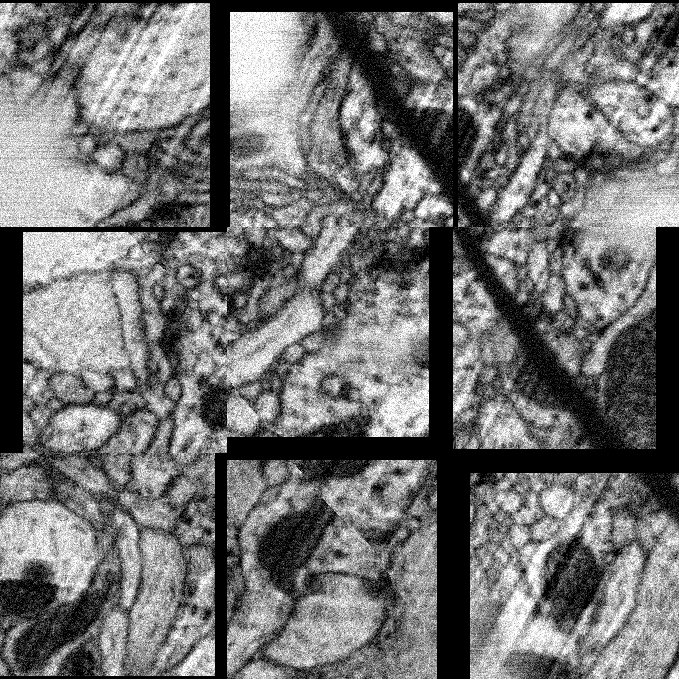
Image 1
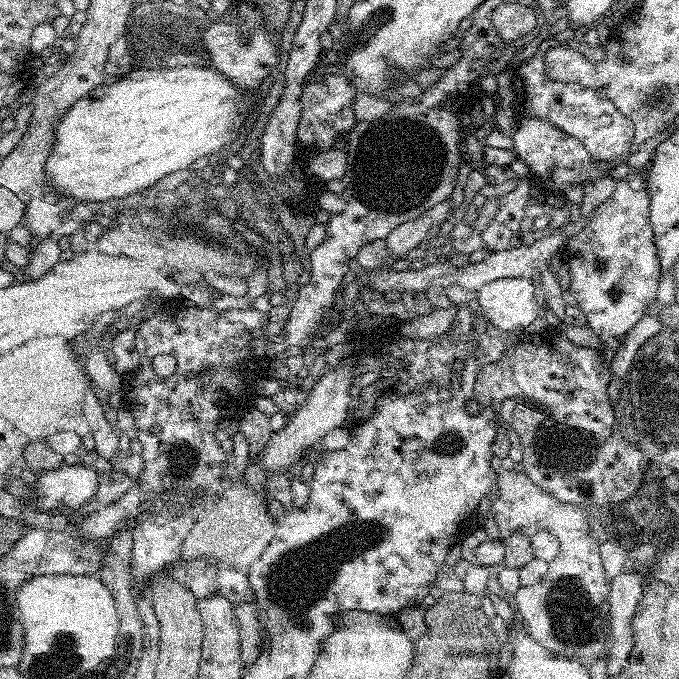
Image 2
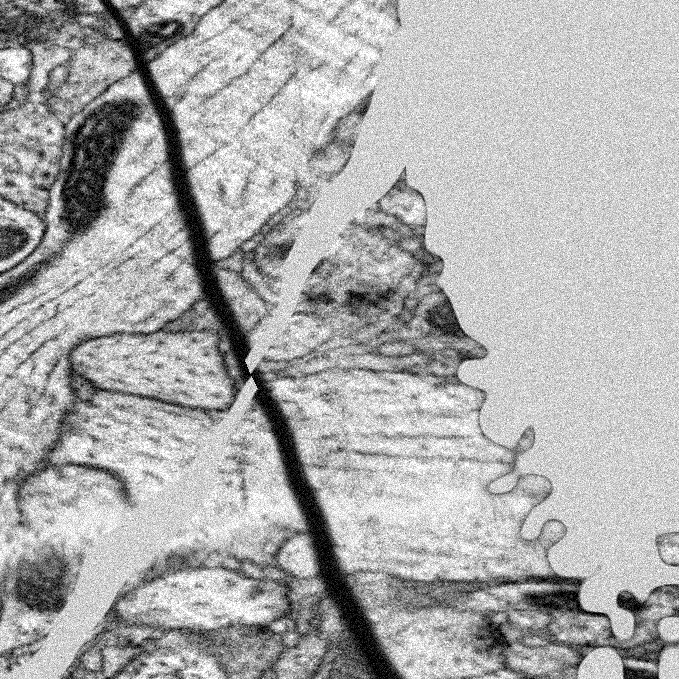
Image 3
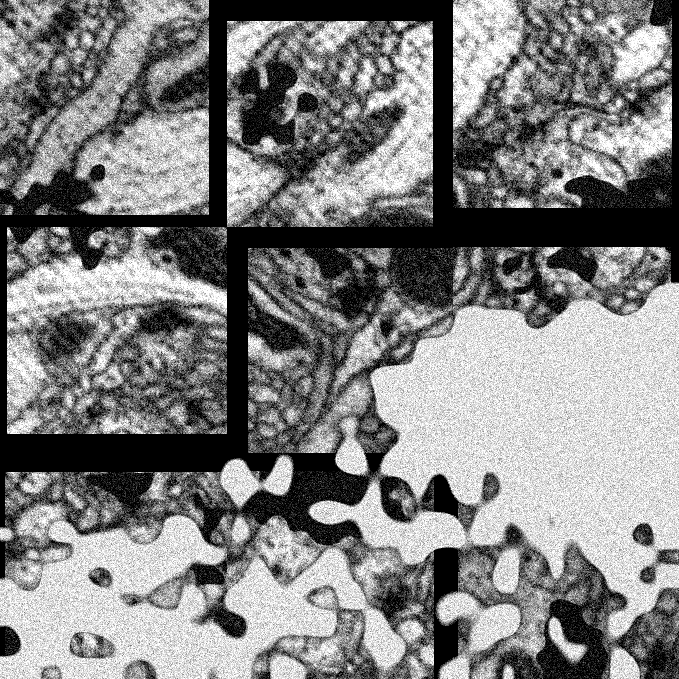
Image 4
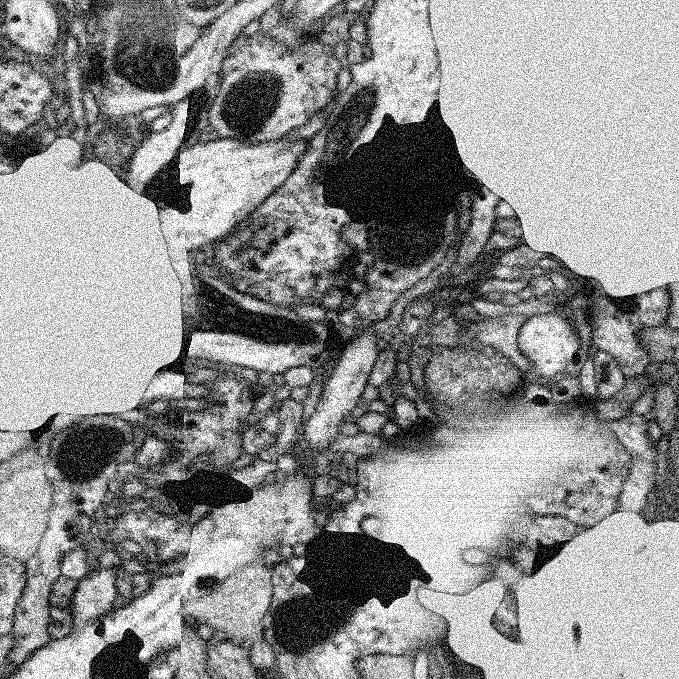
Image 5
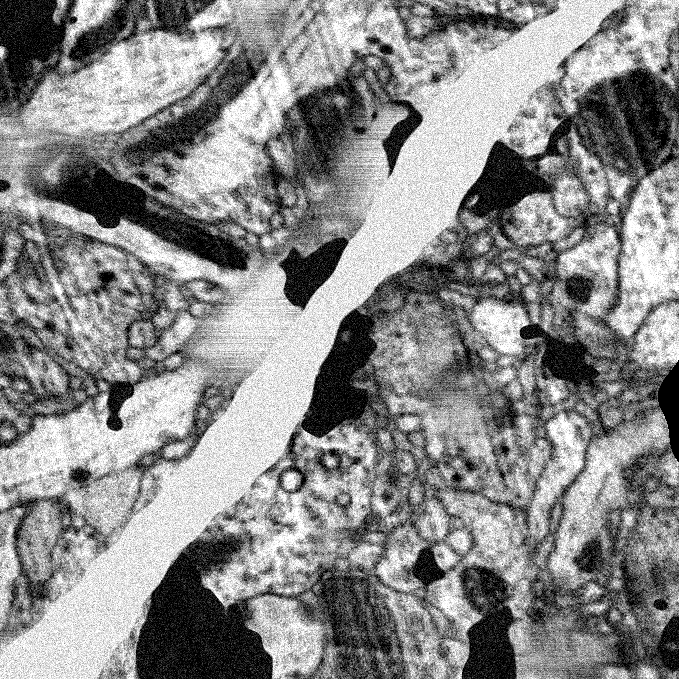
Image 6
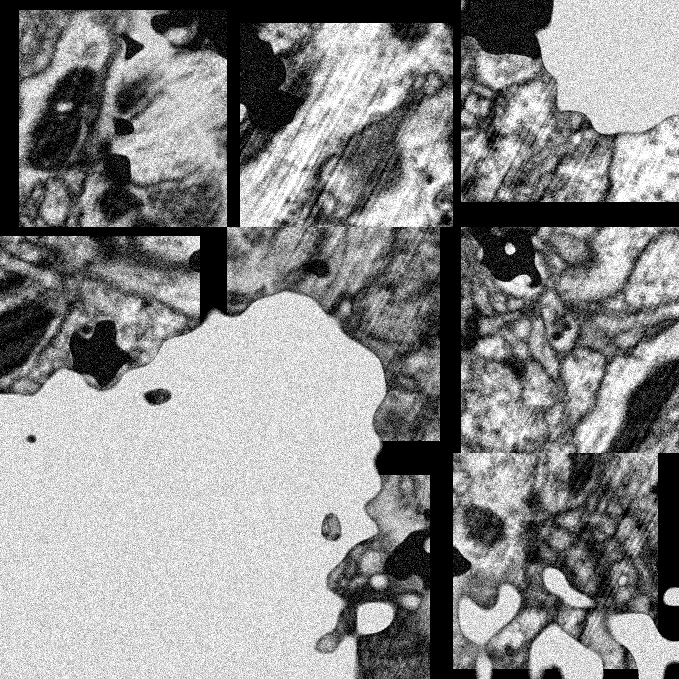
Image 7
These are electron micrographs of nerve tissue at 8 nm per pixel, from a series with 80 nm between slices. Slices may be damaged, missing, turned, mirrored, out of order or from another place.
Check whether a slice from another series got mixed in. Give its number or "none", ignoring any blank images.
3

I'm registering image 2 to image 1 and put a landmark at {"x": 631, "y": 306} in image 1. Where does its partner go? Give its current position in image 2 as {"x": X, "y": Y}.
{"x": 645, "y": 313}

